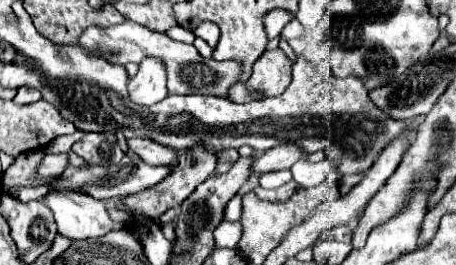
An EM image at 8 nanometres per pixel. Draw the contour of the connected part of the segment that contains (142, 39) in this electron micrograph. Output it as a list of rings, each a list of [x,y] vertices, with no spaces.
[[[125,21],[115,27],[89,27],[83,31],[79,37],[79,45],[87,49],[91,55],[101,55],[109,63],[141,63],[145,57],[153,55],[163,61],[167,75],[169,75],[169,85],[167,91],[173,95],[191,95],[191,93],[201,93],[201,95],[215,95],[215,97],[225,97],[227,89],[237,83],[239,77],[239,65],[235,61],[213,61],[213,59],[203,59],[193,45],[185,45],[179,41],[169,39],[165,33],[155,33],[149,29],[143,29],[143,25]]]

